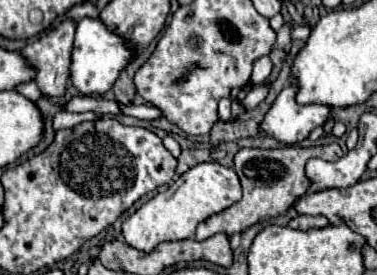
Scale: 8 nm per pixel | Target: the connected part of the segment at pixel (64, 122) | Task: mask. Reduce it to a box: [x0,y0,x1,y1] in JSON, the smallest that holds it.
[54,109,100,129]

